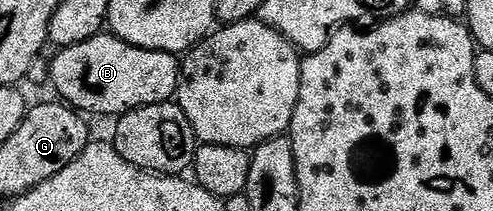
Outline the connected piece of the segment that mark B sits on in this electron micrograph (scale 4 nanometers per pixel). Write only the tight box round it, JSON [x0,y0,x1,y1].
[48,31,180,113]

